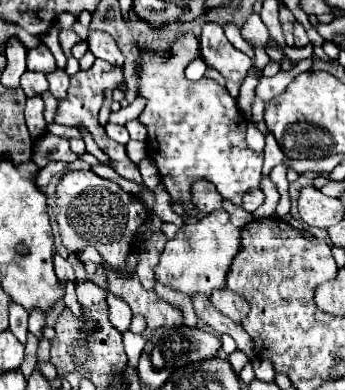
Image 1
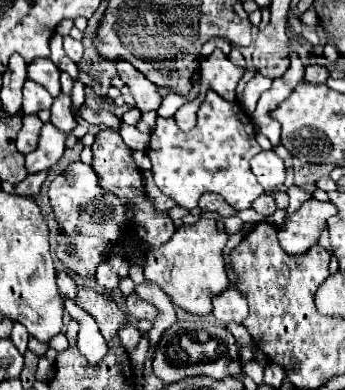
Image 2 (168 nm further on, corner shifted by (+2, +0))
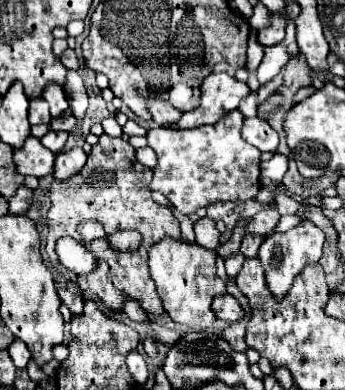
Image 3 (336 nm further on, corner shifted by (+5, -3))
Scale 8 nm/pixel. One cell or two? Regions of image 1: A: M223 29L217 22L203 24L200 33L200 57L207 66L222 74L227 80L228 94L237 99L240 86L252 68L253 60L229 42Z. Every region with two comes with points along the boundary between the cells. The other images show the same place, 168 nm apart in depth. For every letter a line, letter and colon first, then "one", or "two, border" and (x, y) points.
A: one

